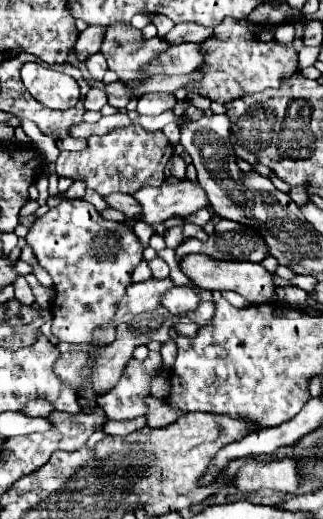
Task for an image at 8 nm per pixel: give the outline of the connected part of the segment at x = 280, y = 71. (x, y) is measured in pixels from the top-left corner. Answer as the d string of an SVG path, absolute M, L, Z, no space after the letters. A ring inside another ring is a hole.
M229 17L221 25L213 27L211 37L201 43L201 53L203 65L199 69L203 71L203 79L191 81L189 85L185 85L185 89L219 103L253 95L267 87L277 89L277 85L281 85L285 77L291 77L299 71L298 53L294 48L273 41L261 43L245 27L245 21L235 21Z

